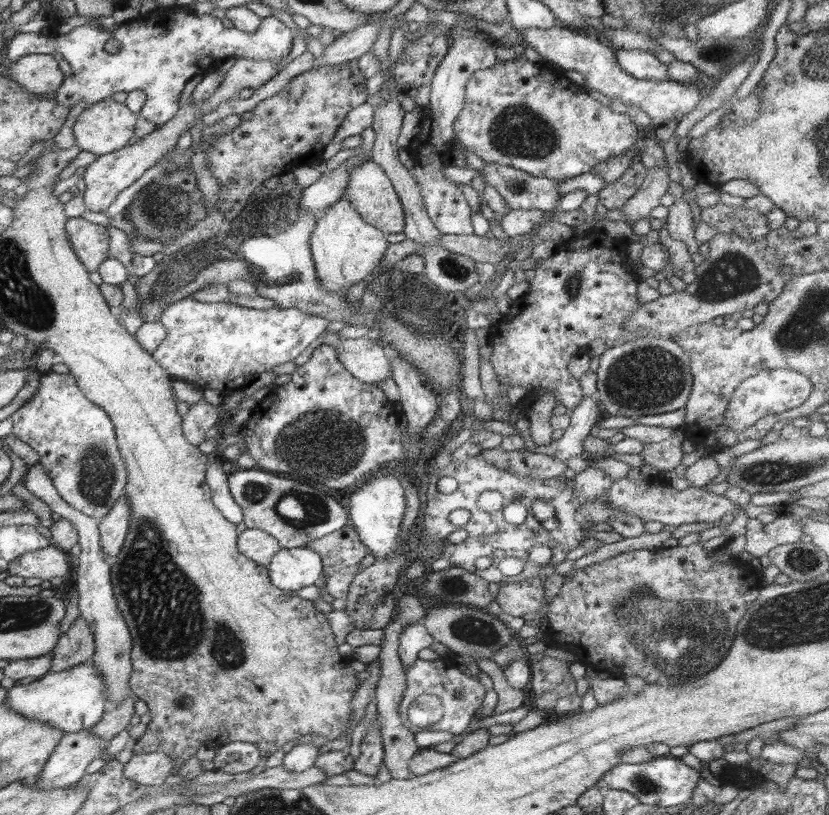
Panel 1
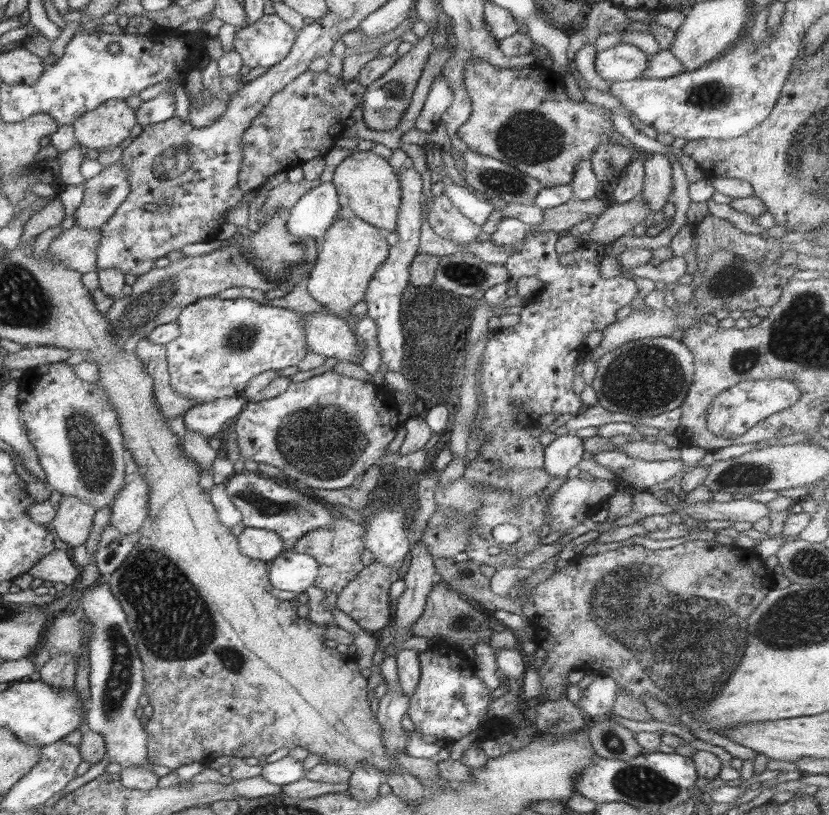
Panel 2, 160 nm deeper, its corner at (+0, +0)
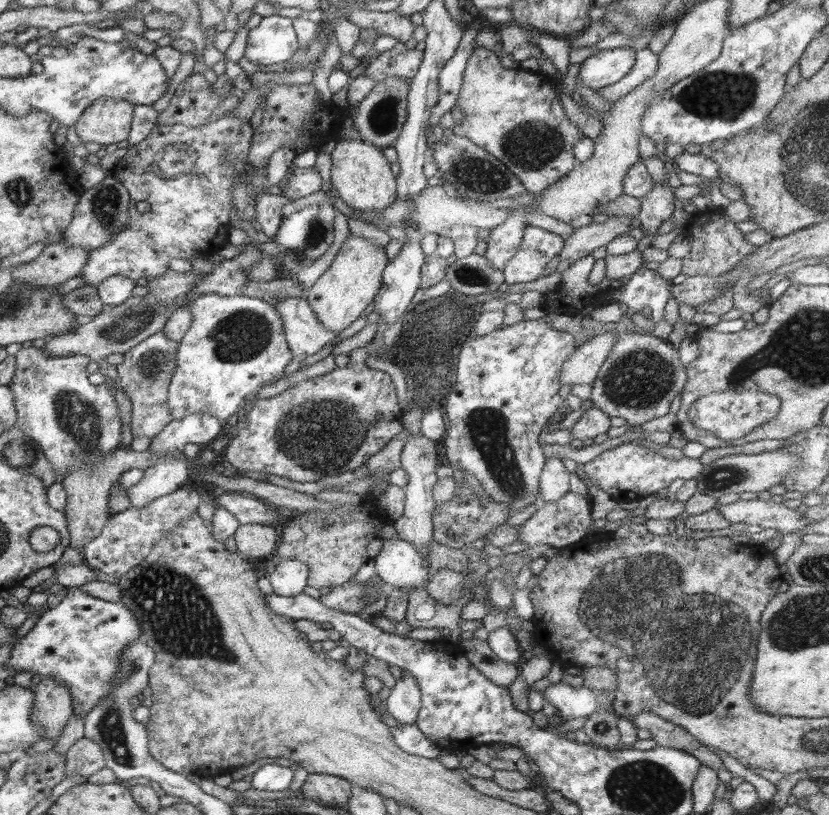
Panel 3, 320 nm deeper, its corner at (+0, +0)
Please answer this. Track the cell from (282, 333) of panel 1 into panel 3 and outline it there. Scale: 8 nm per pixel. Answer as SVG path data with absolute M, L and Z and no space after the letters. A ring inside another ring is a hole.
M207 294L206 296L201 296L199 299L191 302L187 305L187 307L192 313L193 321L189 332L179 343L177 369L172 375L169 386L169 397L167 400L169 411L173 420L205 412L206 414L215 416L220 422L224 422L226 424L228 418L230 418L234 412L237 412L243 406L248 397L254 395L262 386L270 385L275 383L277 380L283 379L281 374L284 370L286 370L286 366L292 362L292 349L290 349L290 346L286 341L286 333L284 333L281 316L278 314L278 311L273 307L273 305L267 303L265 300L250 298L248 295L218 296L216 294Z

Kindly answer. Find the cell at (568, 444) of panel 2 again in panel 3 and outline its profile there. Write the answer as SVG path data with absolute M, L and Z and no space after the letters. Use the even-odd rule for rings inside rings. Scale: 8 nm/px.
M564 458L547 460L539 479L539 493L543 504L556 502L570 491L570 472L564 467Z

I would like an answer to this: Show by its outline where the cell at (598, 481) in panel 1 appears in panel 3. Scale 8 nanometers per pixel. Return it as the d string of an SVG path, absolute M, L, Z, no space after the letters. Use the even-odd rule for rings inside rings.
M569 491L556 502L542 504L526 524L520 526L517 532L518 541L522 541L522 544L529 547L538 546L538 544L549 544L558 549L568 547L580 542L586 536L588 528L593 524L590 513L591 499L586 495L573 494Z

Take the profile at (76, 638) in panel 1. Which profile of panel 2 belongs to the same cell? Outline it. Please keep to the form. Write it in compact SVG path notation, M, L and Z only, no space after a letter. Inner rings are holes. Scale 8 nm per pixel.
M61 652L52 656L37 672L40 674L40 681L56 686L56 689L70 691L75 688L76 666L76 656L71 652Z

